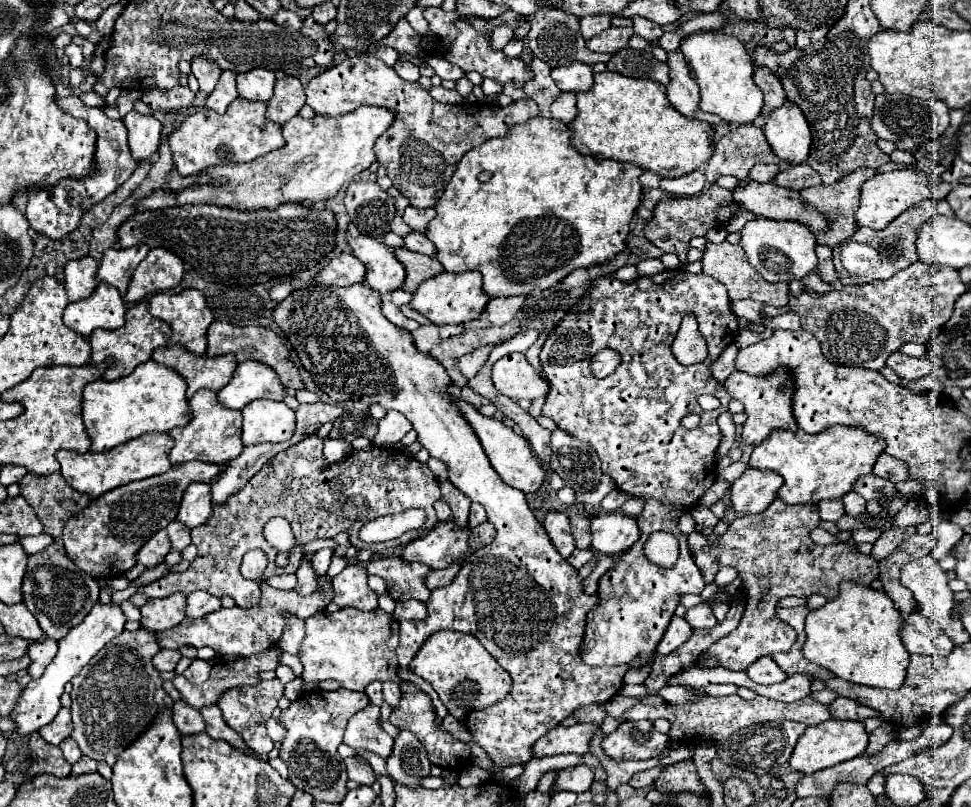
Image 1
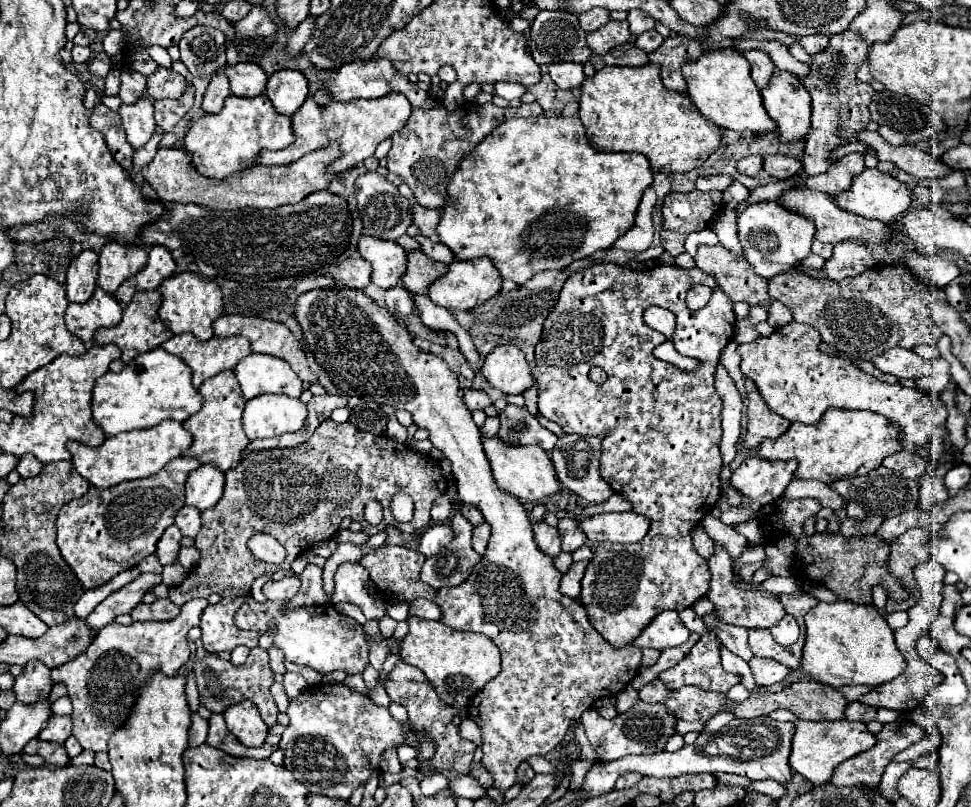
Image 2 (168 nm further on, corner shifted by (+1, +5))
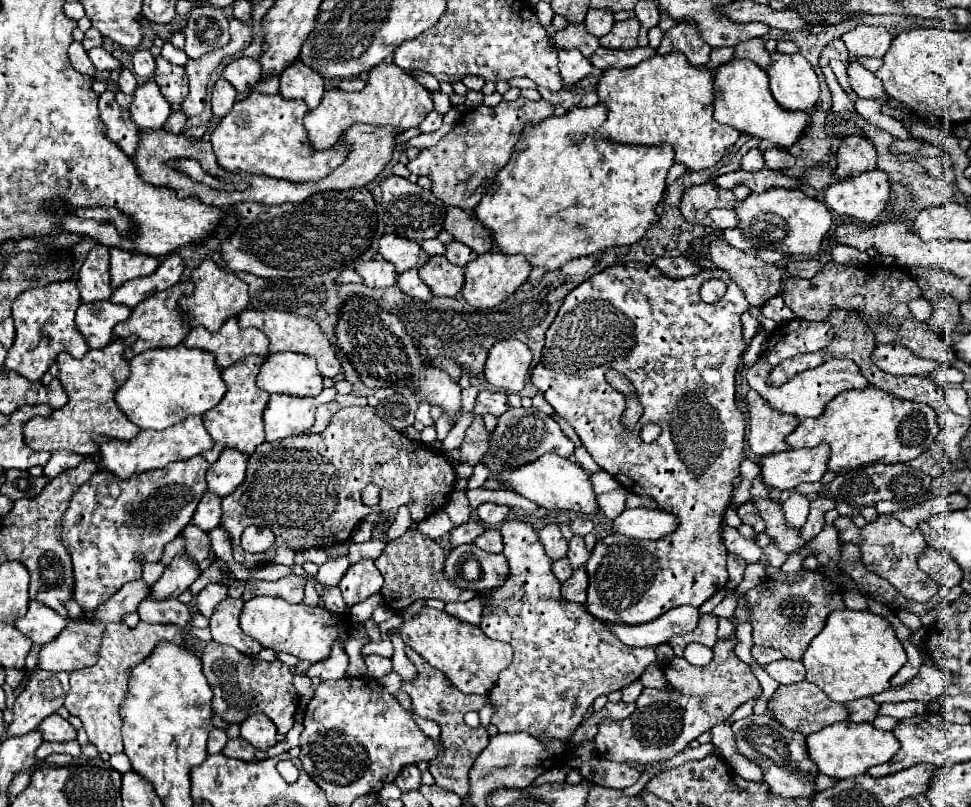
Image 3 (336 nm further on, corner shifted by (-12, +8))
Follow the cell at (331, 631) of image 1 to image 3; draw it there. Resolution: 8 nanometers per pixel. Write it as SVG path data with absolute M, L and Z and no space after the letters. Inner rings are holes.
M254 596L252 600L244 602L242 614L240 614L240 628L258 640L262 648L274 648L288 652L300 660L308 662L320 662L330 656L330 648L334 642L346 644L346 636L350 636L350 624L352 620L342 614L334 616L326 608L320 606L308 606L304 602L290 604L282 598L272 596Z

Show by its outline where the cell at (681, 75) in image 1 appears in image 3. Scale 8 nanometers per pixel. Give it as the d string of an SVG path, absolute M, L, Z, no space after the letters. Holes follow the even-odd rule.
M678 24L668 30L662 38L662 44L656 50L658 54L682 52L692 66L706 66L710 62L712 48L700 38L698 30L690 24Z

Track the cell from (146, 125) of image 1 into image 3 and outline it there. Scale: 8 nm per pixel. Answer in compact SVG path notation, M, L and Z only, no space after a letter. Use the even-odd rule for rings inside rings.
M148 80L136 88L130 114L140 130L164 128L170 112L172 108L166 102L166 98L160 94L160 88L154 80Z

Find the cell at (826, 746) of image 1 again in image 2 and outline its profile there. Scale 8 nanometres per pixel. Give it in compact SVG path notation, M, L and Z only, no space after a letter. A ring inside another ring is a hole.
M795 721L795 735L793 735L793 747L791 747L791 769L803 775L813 785L829 783L833 777L833 771L839 763L871 749L875 745L875 735L867 731L865 723L857 721Z

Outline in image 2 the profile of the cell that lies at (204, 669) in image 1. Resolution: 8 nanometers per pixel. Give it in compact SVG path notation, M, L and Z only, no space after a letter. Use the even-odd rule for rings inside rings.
M189 673L189 677L187 677L187 701L189 701L191 711L197 713L201 703L199 703L199 693L197 693L197 685L195 685L195 677L193 677L193 673Z

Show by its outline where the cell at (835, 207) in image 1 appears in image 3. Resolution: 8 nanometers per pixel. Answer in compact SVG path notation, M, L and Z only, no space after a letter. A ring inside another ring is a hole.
M848 136L838 148L838 168L834 170L836 178L844 180L854 174L876 168L876 150L874 144L862 136Z

